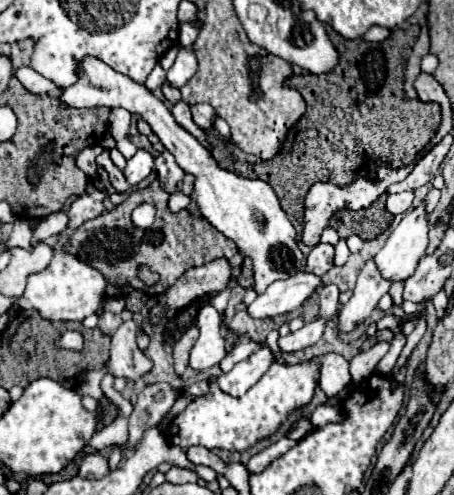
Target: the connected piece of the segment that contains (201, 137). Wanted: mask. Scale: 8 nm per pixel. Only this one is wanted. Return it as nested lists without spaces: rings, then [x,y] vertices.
[[[180,100],[171,110],[176,122],[182,126],[185,130],[189,131],[205,148],[210,152],[212,150],[211,145],[207,139],[207,134],[204,130],[200,129],[193,121],[190,112],[190,106]]]

